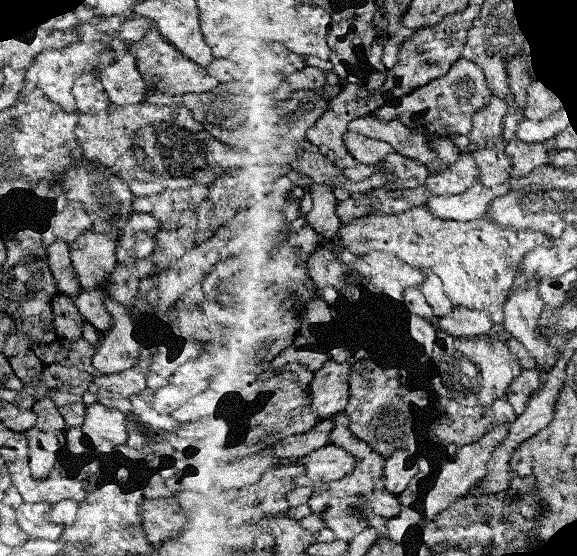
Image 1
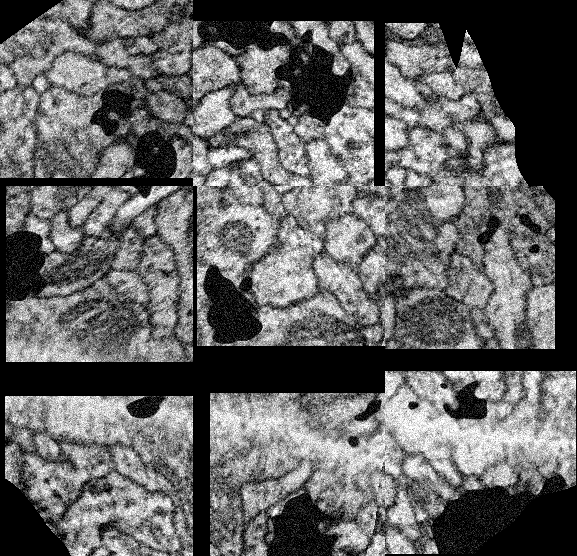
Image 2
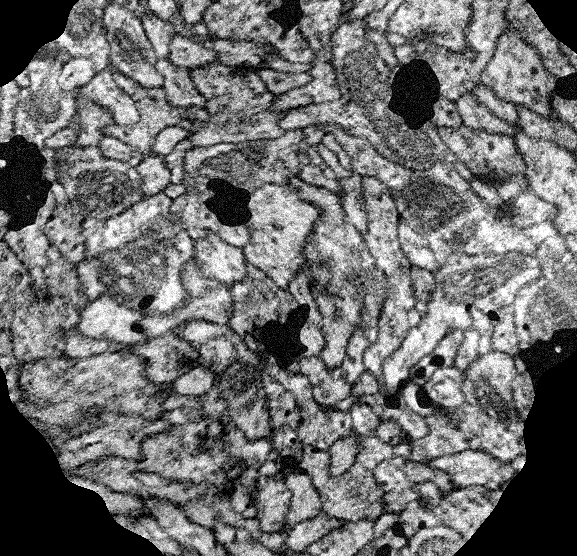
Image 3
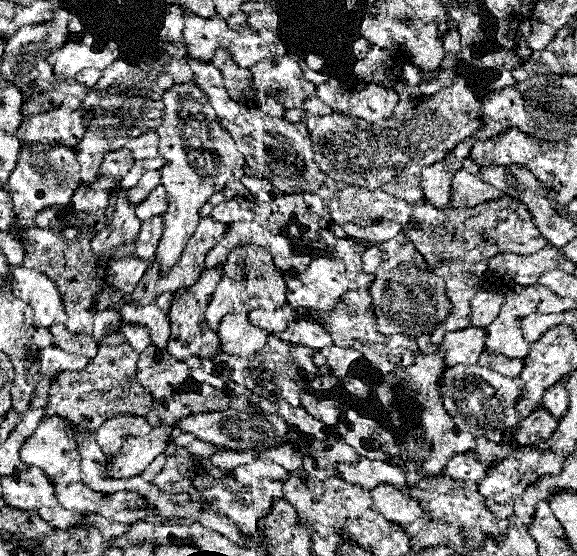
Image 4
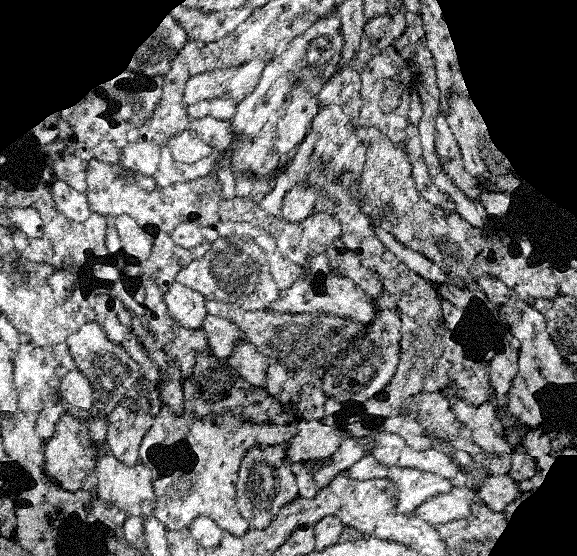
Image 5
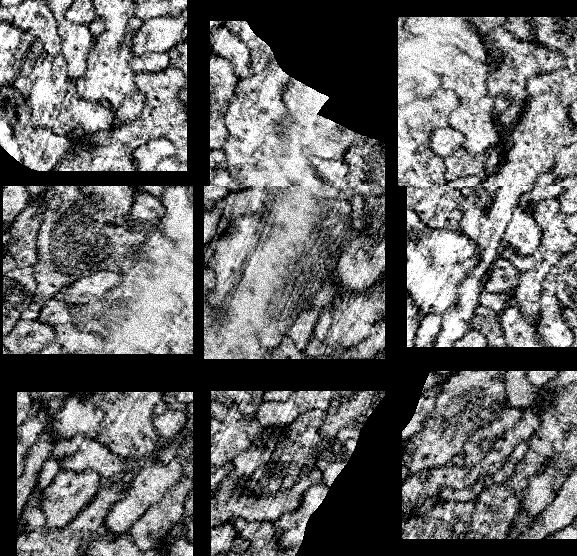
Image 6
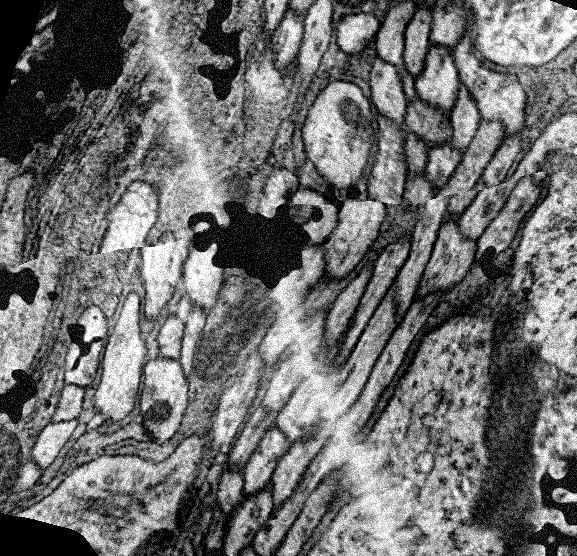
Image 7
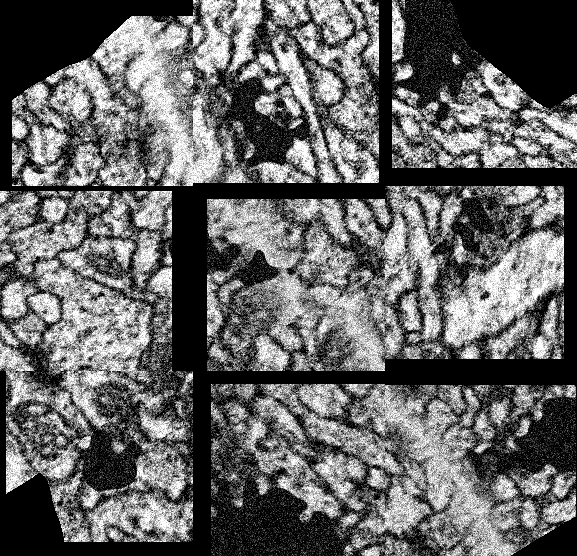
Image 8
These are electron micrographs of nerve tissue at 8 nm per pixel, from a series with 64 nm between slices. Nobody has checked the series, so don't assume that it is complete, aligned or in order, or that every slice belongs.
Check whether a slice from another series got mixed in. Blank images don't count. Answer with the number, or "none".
7

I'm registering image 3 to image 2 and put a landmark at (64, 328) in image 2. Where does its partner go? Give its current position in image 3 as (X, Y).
(475, 218)

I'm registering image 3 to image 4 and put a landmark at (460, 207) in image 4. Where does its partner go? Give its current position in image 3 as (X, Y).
(279, 94)

